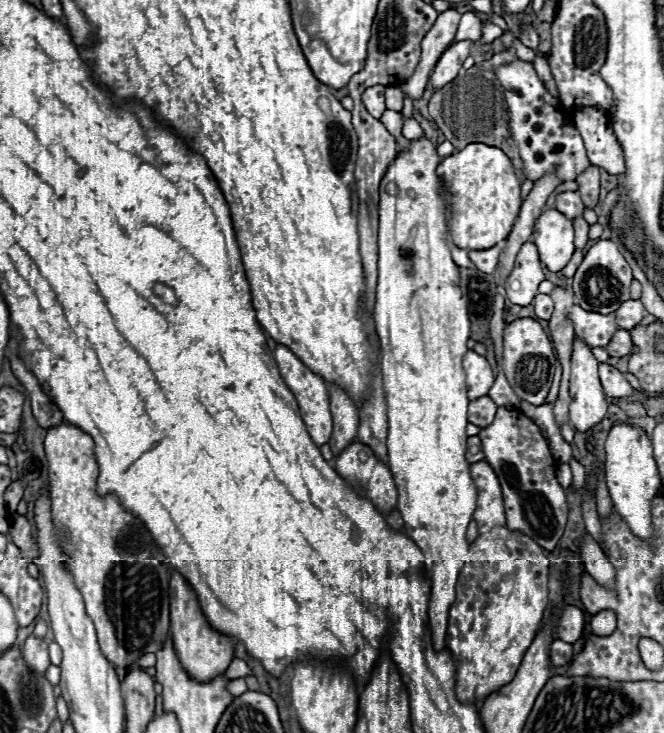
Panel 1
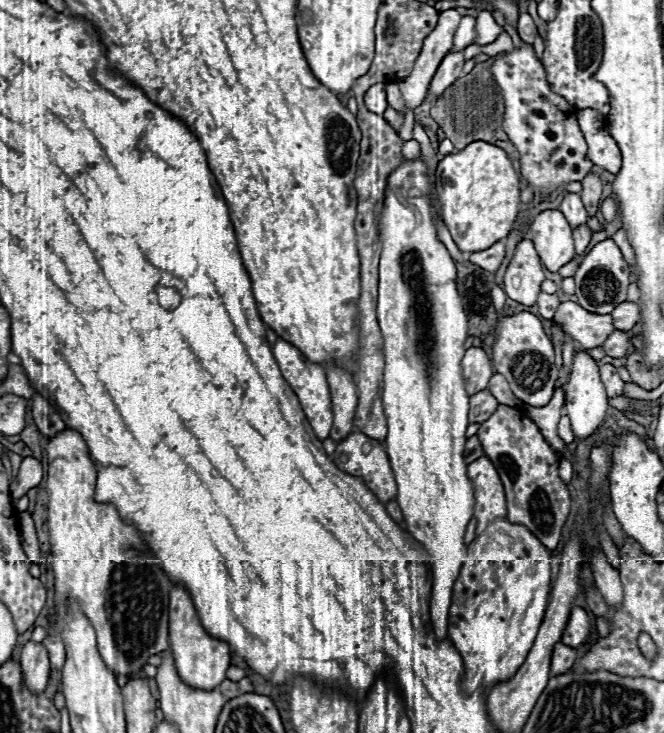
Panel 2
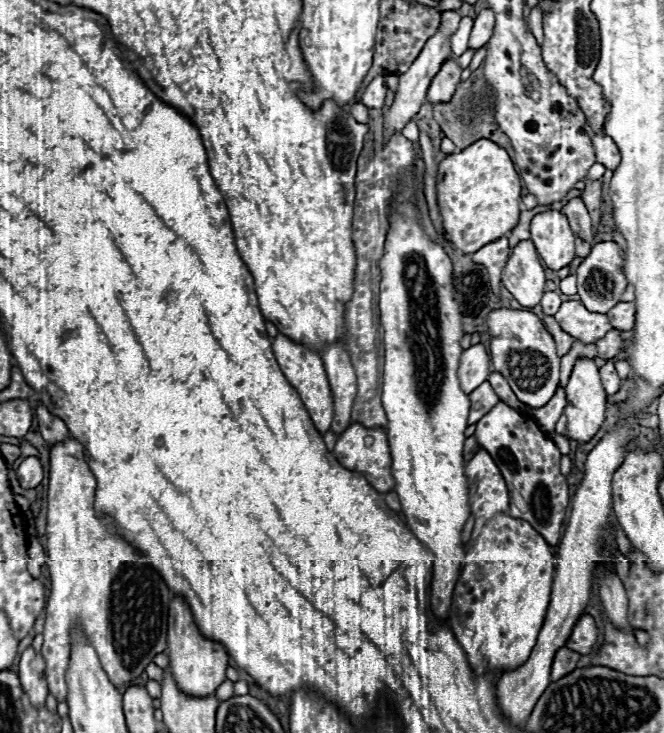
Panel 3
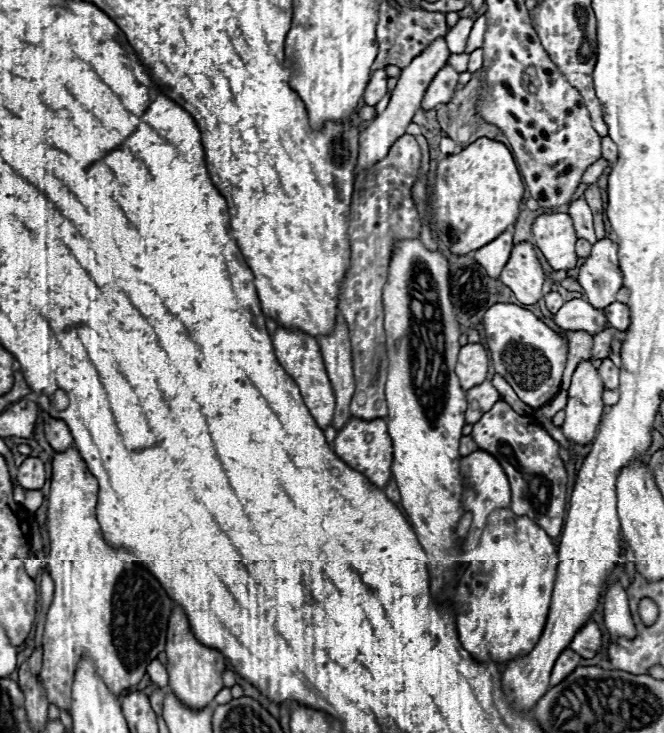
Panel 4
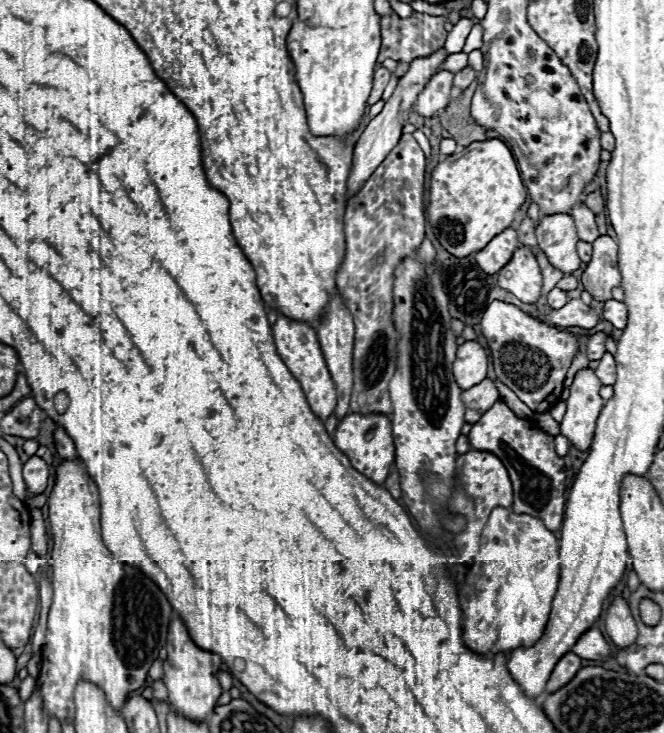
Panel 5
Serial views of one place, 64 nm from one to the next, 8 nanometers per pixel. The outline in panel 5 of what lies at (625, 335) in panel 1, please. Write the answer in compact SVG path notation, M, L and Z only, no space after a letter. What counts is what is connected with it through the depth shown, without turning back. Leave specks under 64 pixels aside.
M598 332L594 336L590 336L590 342L588 342L588 360L600 360L600 356L606 352L606 338L608 334L606 332Z

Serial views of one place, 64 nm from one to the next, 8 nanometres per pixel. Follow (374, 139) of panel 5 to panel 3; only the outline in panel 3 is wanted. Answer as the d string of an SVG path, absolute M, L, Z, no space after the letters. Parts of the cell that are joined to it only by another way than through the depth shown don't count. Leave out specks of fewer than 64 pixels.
M446 10L442 12L442 20L440 20L440 28L438 32L424 44L420 56L414 60L414 64L410 66L408 72L400 74L400 84L398 84L398 92L396 92L396 98L390 106L390 110L386 112L386 130L384 130L384 136L388 134L400 134L404 124L420 110L420 106L424 104L424 96L428 92L428 84L432 80L432 76L436 76L436 72L440 70L440 64L444 64L444 60L448 60L452 56L452 50L450 50L450 36L452 32L456 32L458 28L458 22L460 22L460 14L454 12L454 10Z

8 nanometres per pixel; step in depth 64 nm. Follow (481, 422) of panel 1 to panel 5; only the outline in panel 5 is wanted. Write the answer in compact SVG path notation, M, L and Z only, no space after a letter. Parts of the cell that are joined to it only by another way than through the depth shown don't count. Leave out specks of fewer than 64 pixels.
M486 378L480 384L464 390L462 400L466 404L466 422L474 424L476 420L480 420L480 416L488 408L492 408L492 404L496 404L496 400L500 400L500 394L498 394L494 382L490 378Z

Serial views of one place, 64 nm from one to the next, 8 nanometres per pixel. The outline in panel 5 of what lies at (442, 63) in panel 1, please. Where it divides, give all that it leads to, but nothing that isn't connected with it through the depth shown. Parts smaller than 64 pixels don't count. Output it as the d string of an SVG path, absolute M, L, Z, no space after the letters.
M440 70L436 72L430 82L426 84L424 92L418 96L416 104L414 104L414 112L430 118L434 116L438 110L446 108L448 100L450 100L450 90L452 90L452 80L454 74L448 70Z

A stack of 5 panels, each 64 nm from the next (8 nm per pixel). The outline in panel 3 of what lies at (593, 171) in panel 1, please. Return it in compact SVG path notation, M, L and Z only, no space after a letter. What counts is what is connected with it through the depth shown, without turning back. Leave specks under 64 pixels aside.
M588 180L580 198L584 200L584 204L586 204L588 212L590 212L594 226L598 226L598 222L600 222L600 204L602 204L600 196L602 196L600 180Z

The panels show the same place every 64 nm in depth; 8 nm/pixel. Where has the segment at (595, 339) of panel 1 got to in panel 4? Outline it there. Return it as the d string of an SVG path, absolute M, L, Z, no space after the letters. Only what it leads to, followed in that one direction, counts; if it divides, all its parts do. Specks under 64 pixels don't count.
M568 300L568 302L564 302L564 306L554 314L554 322L562 330L586 332L590 336L596 336L596 332L602 332L606 328L604 312L592 308L584 300Z

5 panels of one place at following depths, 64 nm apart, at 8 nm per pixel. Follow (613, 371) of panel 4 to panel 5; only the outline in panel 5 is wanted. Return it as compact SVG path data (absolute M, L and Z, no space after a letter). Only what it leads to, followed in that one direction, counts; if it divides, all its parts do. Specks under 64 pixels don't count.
M608 352L600 358L600 364L596 368L596 376L602 380L604 386L614 386L616 384L616 362Z

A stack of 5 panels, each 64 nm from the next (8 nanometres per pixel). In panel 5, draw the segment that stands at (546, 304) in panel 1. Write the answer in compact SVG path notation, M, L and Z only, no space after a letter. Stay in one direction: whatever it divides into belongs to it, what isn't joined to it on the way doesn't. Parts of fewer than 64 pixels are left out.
M554 288L554 290L548 294L548 306L550 306L550 308L562 308L566 302L568 302L566 292L560 290L560 288Z

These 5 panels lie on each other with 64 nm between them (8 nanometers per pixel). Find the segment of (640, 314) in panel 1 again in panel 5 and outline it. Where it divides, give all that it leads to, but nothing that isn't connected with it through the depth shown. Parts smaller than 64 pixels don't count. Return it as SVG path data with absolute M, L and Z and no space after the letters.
M608 300L604 304L604 320L608 320L614 328L618 330L624 330L626 328L626 322L628 322L628 310L622 302L618 300Z

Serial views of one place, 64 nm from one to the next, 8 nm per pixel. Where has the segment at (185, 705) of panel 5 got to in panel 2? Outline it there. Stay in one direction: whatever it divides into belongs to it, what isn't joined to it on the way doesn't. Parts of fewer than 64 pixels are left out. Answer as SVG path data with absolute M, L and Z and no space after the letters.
M172 586L170 590L170 648L176 660L176 668L186 684L210 690L226 678L226 670L230 666L230 646L228 642L216 640L204 632L188 590L180 586Z

